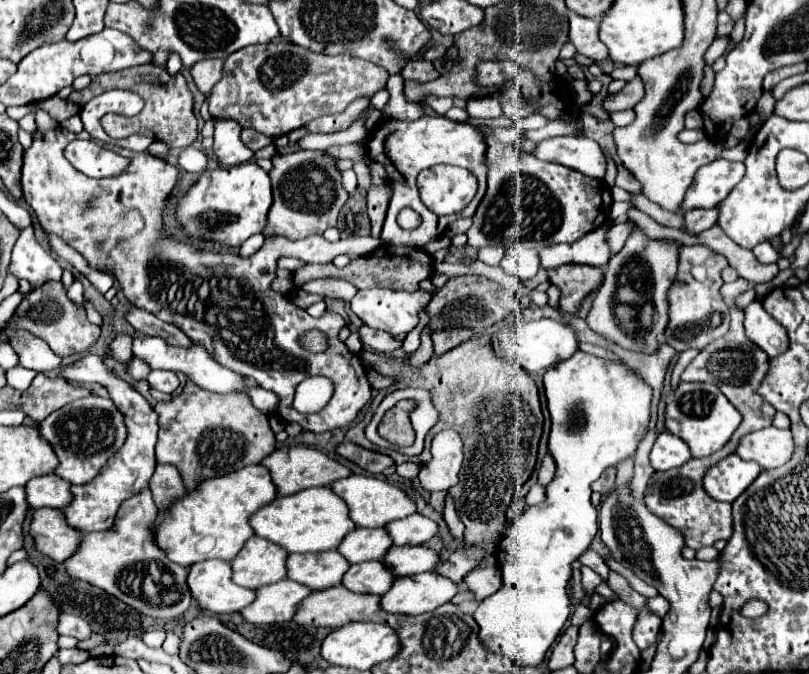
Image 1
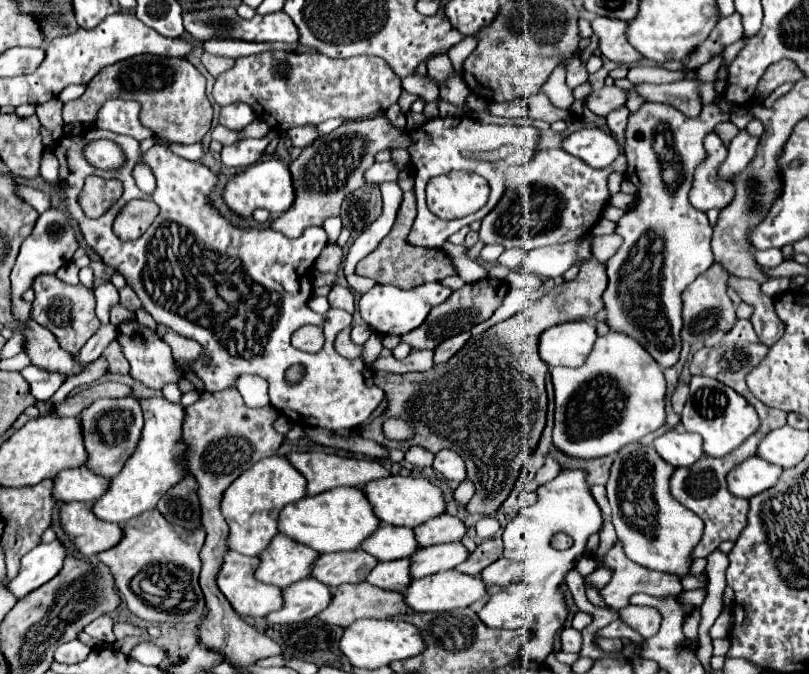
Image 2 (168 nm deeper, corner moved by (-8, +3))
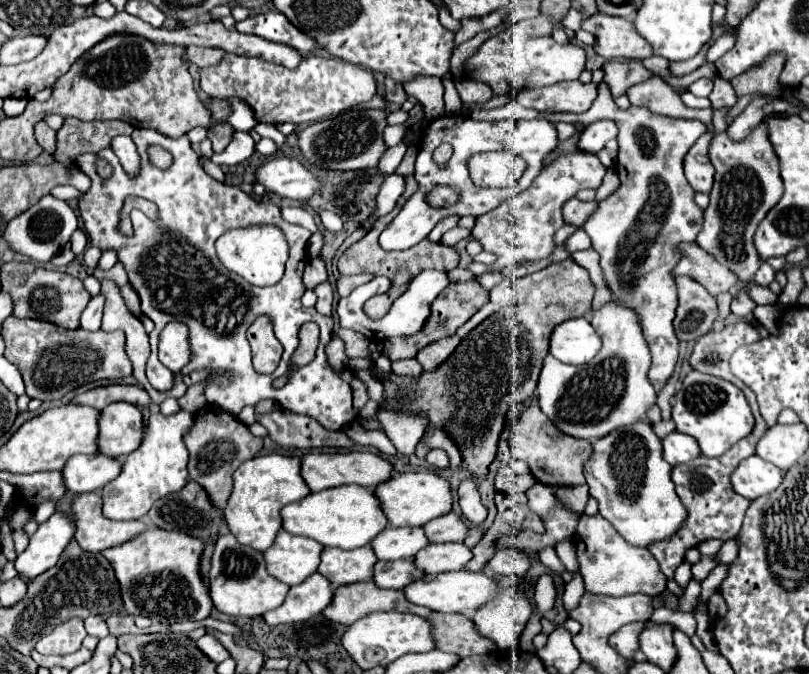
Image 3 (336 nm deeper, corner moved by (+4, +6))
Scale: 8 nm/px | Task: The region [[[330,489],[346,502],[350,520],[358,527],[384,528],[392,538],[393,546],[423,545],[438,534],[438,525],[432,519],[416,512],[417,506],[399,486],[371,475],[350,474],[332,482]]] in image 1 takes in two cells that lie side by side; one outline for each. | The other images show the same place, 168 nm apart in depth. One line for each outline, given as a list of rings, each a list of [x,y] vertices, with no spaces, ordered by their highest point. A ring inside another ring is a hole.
[[[350,474],[332,482],[330,489],[346,502],[350,520],[358,527],[384,528],[387,523],[415,514],[417,506],[399,486],[371,475]]]
[[[415,512],[408,518],[387,523],[384,530],[391,536],[393,546],[417,546],[437,536],[438,525],[432,519]]]

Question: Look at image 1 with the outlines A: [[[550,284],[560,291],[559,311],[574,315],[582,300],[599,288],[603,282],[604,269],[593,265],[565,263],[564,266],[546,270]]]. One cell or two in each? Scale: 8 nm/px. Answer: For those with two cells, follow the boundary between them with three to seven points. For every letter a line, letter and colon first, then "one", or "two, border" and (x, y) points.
A: one

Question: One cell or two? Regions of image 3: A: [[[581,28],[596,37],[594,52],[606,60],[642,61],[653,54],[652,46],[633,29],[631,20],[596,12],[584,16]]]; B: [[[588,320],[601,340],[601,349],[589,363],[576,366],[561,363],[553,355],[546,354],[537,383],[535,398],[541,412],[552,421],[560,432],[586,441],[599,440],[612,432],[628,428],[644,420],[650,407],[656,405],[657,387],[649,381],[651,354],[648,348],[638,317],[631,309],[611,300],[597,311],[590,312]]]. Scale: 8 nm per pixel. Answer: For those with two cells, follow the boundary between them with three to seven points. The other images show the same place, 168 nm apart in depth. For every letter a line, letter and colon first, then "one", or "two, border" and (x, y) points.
A: one
B: one

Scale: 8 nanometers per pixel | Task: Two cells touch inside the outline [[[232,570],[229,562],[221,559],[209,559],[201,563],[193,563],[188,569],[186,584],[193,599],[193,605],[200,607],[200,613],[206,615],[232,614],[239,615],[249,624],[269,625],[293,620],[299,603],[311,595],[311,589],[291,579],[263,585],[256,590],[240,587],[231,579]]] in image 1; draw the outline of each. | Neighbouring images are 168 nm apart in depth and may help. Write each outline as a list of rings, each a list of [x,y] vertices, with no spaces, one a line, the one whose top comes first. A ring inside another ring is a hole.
[[[209,559],[201,563],[193,563],[188,569],[186,584],[193,599],[193,605],[200,607],[200,613],[206,615],[232,614],[243,610],[256,598],[255,590],[240,587],[231,579],[232,570],[229,562],[221,559]]]
[[[291,579],[263,585],[255,590],[254,601],[239,611],[249,624],[269,625],[293,620],[299,603],[311,595],[311,589]]]

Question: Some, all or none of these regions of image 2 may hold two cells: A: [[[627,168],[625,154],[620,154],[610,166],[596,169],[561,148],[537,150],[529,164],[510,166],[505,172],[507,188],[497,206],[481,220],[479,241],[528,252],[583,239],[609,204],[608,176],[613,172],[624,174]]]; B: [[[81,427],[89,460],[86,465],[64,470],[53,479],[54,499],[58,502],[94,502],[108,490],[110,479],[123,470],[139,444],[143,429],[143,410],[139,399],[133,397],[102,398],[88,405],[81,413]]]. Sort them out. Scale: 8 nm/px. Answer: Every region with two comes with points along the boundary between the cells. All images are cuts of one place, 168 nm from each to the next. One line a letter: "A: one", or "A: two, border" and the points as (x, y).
A: one
B: two, border (85, 465), (97, 472), (109, 479)

